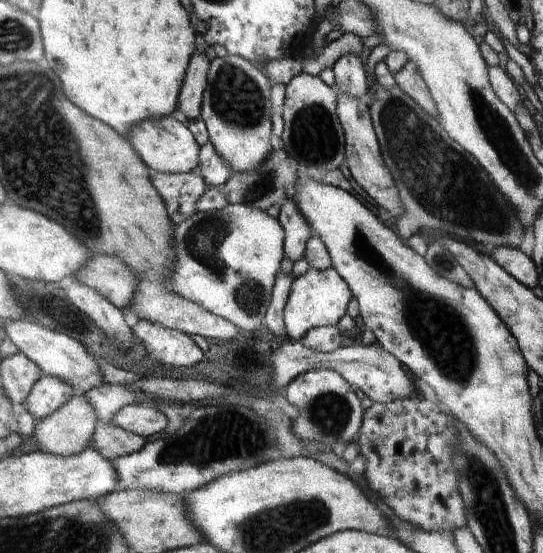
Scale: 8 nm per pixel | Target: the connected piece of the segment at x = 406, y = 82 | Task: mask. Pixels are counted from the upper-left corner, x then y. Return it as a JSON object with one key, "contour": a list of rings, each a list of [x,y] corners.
{"contour":[[[409,60],[398,72],[393,74],[393,77],[398,88],[411,95],[428,114],[437,118],[436,102],[434,102],[430,88],[423,79],[422,72],[414,61]]]}

